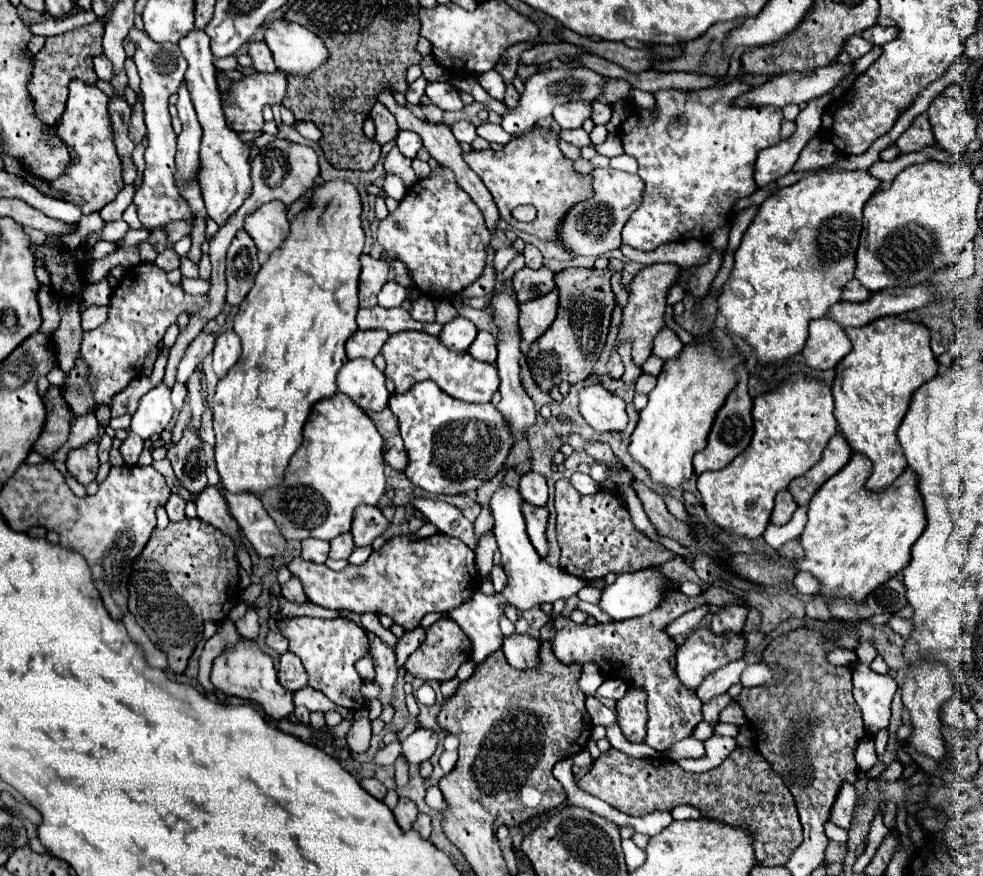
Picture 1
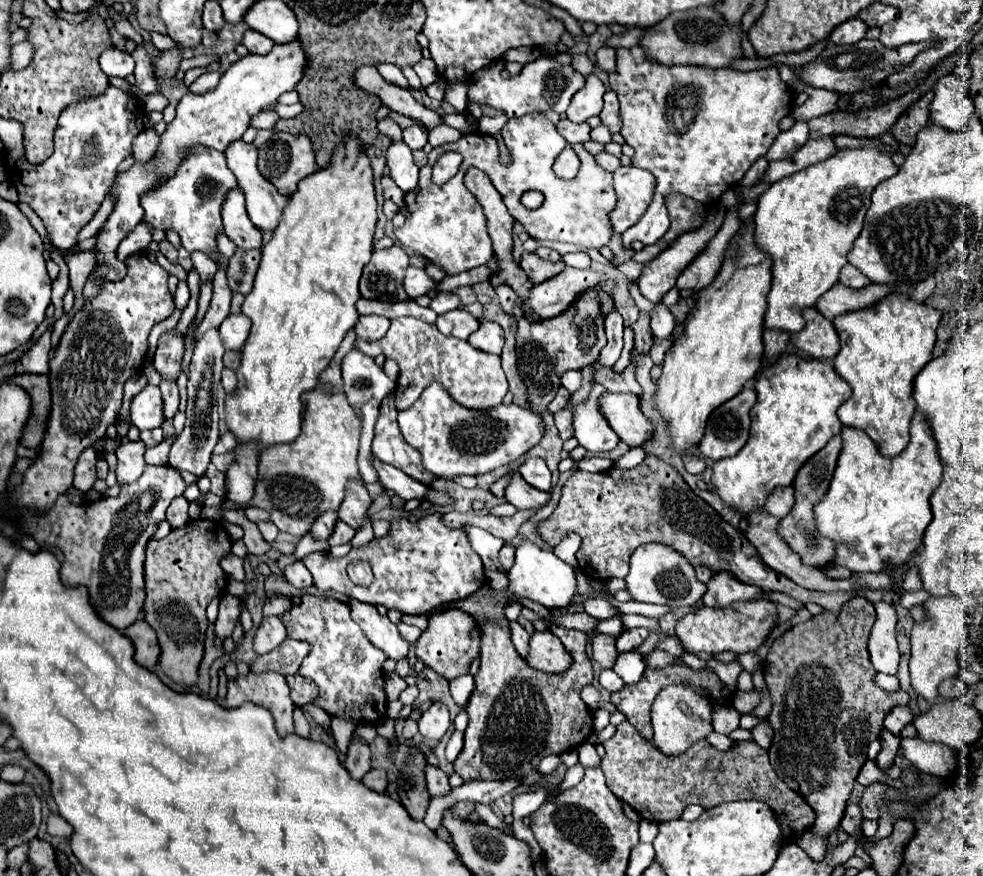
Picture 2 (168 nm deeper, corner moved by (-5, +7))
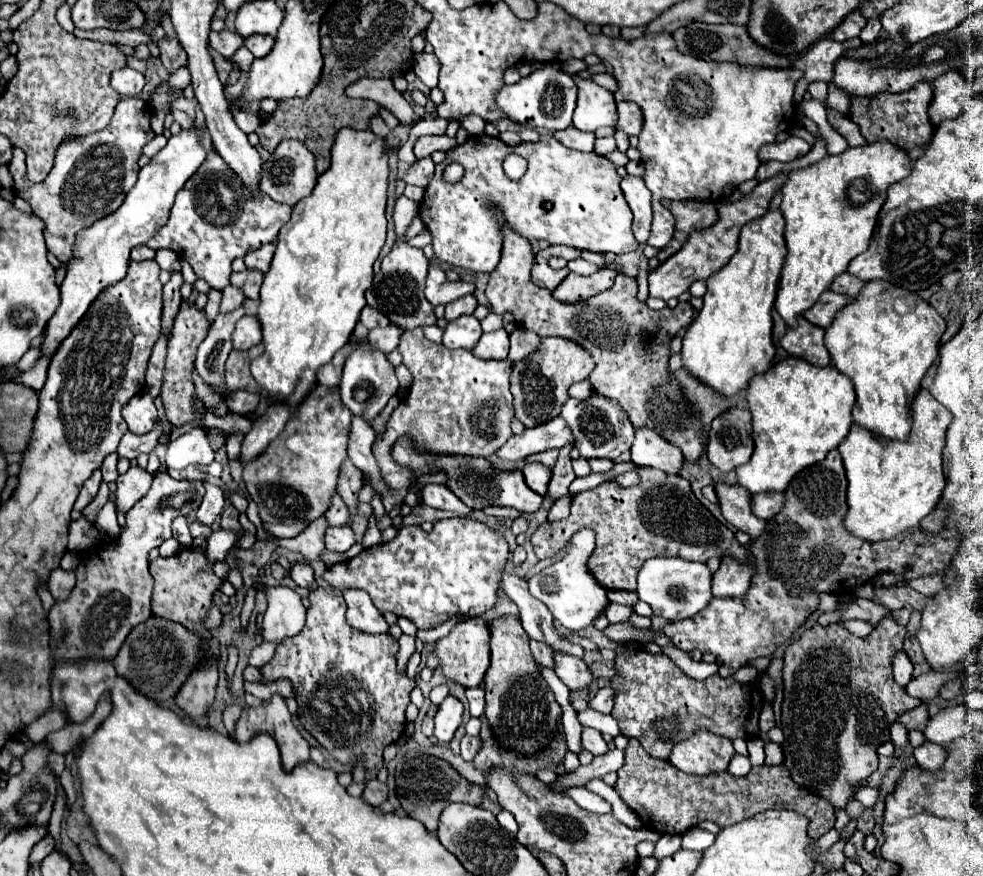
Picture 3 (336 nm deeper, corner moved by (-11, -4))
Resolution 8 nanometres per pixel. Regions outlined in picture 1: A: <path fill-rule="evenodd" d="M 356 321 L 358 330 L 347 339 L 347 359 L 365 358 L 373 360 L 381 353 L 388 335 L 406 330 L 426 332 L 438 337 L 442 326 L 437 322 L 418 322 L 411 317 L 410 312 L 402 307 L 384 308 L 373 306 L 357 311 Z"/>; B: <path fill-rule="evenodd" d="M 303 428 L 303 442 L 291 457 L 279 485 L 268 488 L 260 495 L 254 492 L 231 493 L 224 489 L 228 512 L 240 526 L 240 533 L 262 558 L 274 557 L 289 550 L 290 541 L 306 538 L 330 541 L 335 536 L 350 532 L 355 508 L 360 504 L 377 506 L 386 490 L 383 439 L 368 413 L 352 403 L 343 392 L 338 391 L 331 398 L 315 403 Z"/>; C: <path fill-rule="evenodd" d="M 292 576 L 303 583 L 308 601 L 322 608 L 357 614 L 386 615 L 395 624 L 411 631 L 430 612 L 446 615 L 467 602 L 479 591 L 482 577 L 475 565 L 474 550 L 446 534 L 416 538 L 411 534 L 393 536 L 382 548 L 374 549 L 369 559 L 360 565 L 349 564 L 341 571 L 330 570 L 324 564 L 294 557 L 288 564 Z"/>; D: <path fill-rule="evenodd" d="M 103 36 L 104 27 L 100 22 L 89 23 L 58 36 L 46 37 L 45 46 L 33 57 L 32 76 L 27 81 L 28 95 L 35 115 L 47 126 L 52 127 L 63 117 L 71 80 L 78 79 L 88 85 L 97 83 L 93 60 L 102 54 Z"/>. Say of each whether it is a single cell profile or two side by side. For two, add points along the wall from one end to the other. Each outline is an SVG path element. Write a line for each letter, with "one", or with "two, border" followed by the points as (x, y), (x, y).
A: two, border (358, 329), (382, 328), (388, 334)
B: two, border (258, 495), (261, 505), (278, 531), (289, 541)
C: one
D: one

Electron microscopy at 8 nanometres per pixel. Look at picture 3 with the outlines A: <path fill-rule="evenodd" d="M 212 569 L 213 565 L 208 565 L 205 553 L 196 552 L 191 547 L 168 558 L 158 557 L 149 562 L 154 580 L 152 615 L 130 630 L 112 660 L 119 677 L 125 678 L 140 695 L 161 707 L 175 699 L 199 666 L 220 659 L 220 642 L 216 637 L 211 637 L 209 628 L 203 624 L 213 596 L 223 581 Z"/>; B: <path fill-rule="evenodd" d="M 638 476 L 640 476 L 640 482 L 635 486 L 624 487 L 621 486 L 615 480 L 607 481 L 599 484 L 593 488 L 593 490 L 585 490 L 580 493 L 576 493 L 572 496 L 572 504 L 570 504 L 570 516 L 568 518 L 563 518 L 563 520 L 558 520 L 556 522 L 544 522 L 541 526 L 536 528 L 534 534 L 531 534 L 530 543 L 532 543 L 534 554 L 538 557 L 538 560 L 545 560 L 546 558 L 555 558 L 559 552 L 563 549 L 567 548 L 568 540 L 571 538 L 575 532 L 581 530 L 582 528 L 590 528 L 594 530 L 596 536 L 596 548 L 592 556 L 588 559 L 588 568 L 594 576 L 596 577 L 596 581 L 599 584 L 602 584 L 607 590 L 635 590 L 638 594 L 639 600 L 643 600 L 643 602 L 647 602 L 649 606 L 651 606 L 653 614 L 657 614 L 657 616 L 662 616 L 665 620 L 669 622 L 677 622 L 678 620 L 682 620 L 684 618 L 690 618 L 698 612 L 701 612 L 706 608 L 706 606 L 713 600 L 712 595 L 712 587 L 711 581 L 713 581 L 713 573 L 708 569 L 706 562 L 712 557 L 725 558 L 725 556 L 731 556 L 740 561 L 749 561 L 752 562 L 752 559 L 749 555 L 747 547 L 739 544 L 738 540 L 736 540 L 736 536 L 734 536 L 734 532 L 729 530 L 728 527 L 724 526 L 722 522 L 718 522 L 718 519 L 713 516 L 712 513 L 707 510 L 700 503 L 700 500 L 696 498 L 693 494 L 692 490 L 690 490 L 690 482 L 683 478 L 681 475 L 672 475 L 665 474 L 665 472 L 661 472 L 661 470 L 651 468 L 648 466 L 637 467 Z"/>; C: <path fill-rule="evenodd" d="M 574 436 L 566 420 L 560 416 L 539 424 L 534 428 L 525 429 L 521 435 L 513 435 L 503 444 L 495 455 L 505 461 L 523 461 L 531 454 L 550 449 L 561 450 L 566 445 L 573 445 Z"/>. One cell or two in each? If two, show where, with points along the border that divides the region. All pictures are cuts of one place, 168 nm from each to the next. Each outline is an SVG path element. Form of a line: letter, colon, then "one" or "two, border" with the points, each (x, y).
A: two, border (152, 615), (172, 619), (191, 631), (210, 637)
B: two, border (705, 563), (683, 559), (679, 556), (650, 557), (637, 573), (635, 590)
C: one

